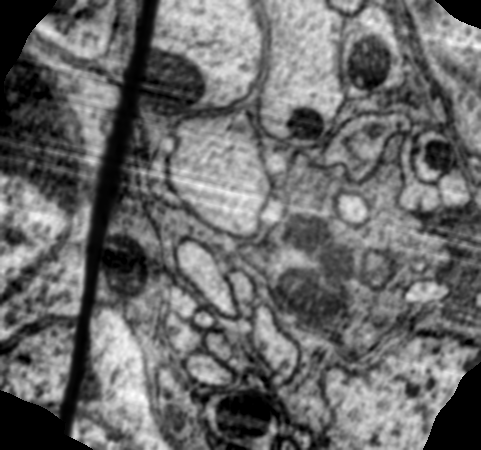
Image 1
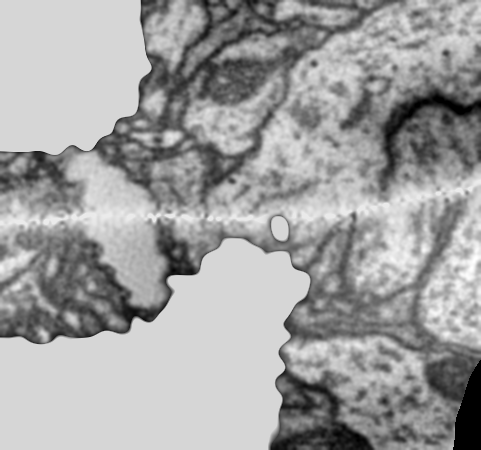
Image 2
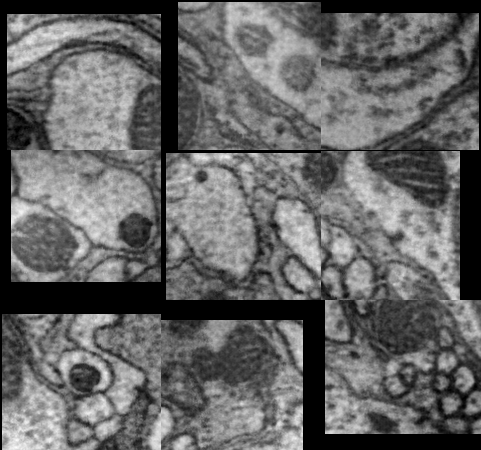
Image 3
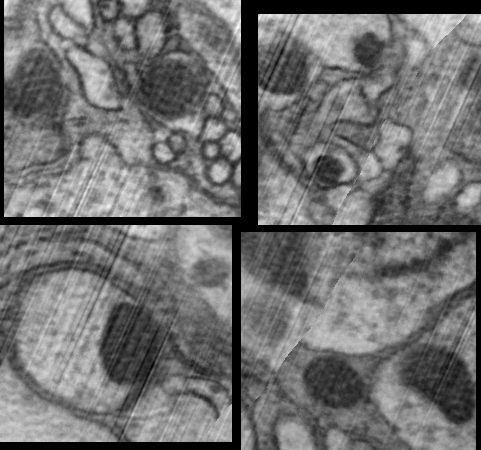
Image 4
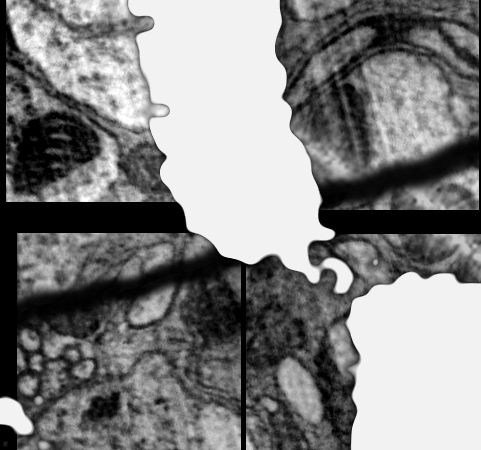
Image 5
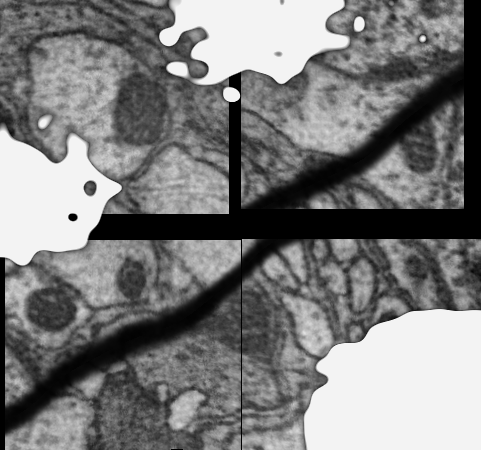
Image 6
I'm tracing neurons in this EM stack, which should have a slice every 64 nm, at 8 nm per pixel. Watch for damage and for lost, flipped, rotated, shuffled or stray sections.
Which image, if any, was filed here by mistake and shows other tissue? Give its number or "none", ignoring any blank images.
2

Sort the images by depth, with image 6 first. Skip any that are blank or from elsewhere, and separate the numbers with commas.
6, 1, 4, 3, 5

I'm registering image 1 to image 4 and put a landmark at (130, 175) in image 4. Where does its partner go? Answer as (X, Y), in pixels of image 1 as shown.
(339, 424)

